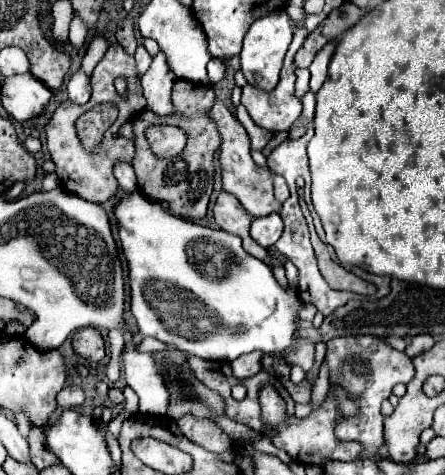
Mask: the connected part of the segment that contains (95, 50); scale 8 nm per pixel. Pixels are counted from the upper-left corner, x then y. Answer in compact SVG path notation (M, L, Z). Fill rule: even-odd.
M103 36L93 38L93 42L89 44L89 48L87 48L85 56L83 56L83 66L81 66L81 70L87 72L87 76L91 76L93 70L95 70L95 66L97 66L97 64L101 62L101 58L105 56L105 52L107 52L107 40L105 40Z

